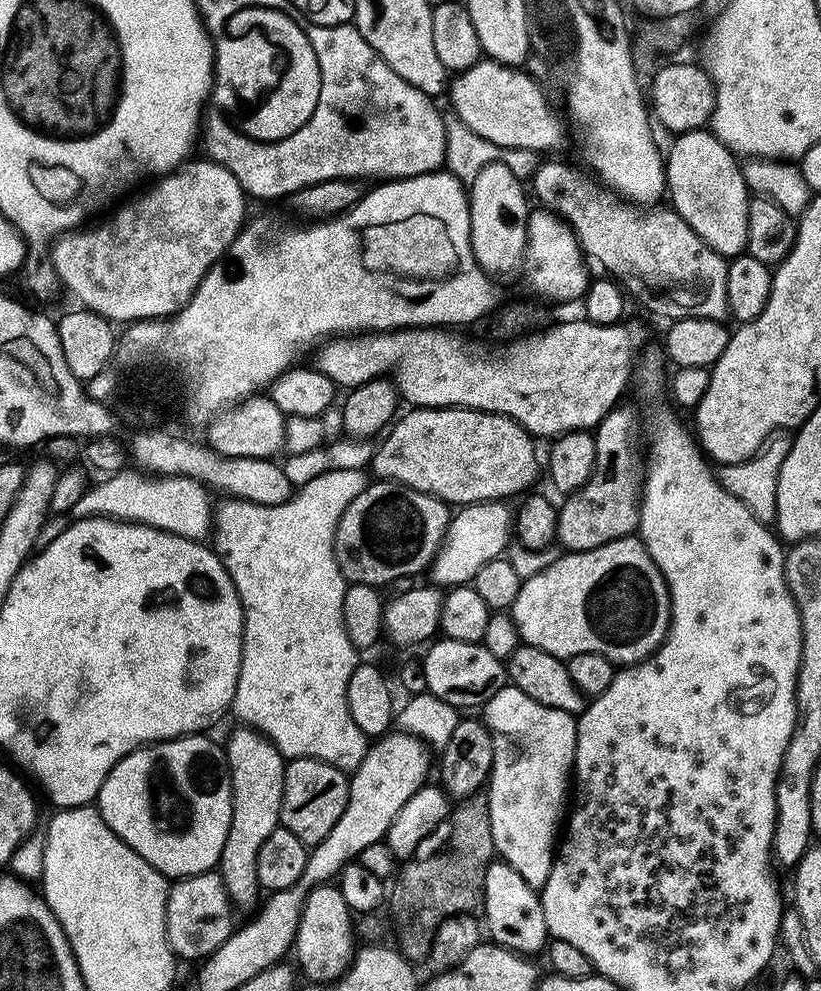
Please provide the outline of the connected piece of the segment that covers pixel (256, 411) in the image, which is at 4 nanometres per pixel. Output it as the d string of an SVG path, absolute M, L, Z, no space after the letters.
M257 394L215 413L206 425L208 431L206 443L220 456L271 460L279 457L280 451L282 453L285 451L285 423L286 416L280 412L270 396Z

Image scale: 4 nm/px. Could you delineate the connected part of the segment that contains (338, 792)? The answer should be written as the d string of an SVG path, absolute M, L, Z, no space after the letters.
M303 756L297 760L288 760L284 765L284 789L282 790L282 810L280 823L290 830L306 846L315 846L334 830L342 810L346 810L348 801L349 773L330 766L321 760Z

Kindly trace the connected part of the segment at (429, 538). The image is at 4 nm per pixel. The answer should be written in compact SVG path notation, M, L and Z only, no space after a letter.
M383 478L377 479L375 482L369 483L366 490L362 490L362 494L358 494L358 498L354 498L354 502L350 502L350 506L346 506L346 510L342 514L342 518L338 522L338 530L336 531L336 561L342 570L345 581L348 584L370 584L373 586L385 586L384 584L392 584L395 580L400 580L403 576L416 576L419 572L422 574L429 571L429 565L436 556L436 552L440 548L440 544L444 540L447 533L448 522L450 519L449 505L445 504L443 500L439 500L436 496L431 496L425 492L414 490L405 484L397 484L394 480L385 480Z

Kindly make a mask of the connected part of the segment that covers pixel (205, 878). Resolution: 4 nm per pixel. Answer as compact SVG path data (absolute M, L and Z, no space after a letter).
M219 871L179 877L169 887L166 902L166 934L172 955L181 961L200 962L217 952L234 931L232 910L234 903L228 896Z

